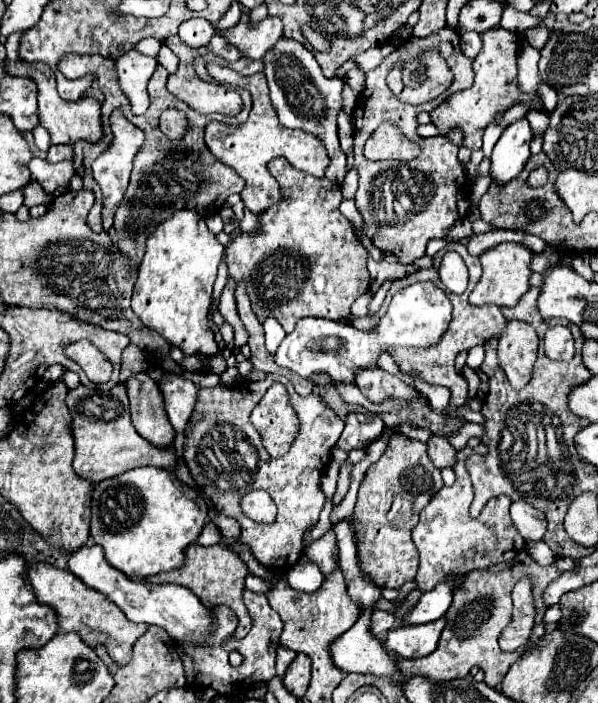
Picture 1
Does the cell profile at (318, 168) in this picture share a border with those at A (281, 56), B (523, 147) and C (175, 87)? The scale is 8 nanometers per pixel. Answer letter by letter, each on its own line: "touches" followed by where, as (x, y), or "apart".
A: touches (295, 127)
B: apart
C: touches (224, 84)

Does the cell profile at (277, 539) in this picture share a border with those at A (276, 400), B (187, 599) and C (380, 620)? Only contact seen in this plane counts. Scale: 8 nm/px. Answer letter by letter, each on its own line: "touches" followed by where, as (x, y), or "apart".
A: touches (298, 431)
B: apart
C: apart

